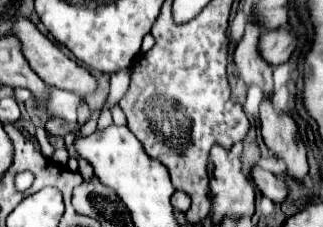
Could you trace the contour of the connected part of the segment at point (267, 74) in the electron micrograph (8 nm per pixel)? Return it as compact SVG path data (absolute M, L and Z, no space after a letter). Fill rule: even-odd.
M249 17L245 35L235 49L233 61L235 61L239 77L245 81L245 85L247 87L257 85L257 87L261 87L263 97L269 97L273 93L273 77L271 77L271 65L265 63L263 57L257 53L259 35L261 35L259 25L255 25Z

